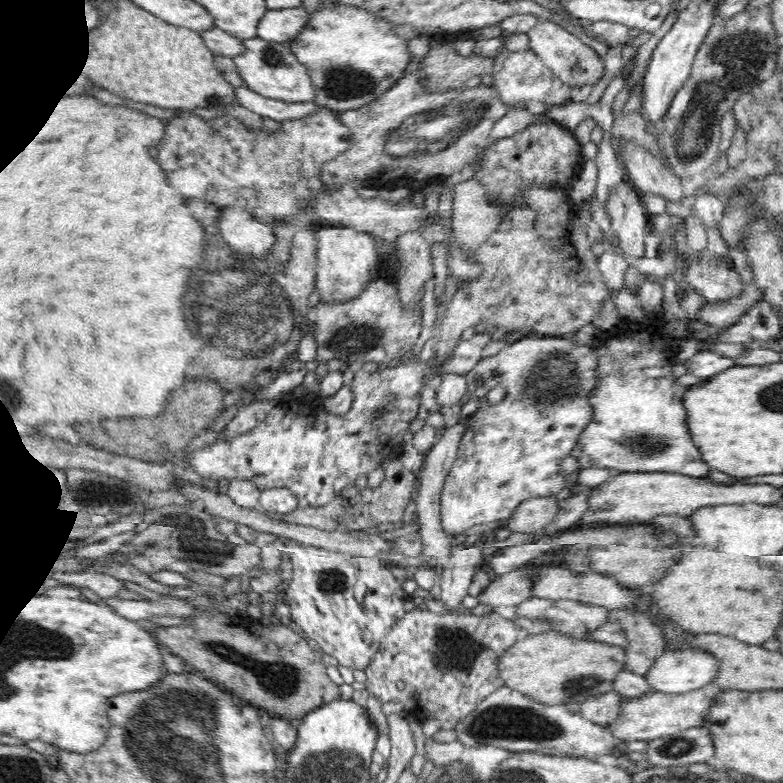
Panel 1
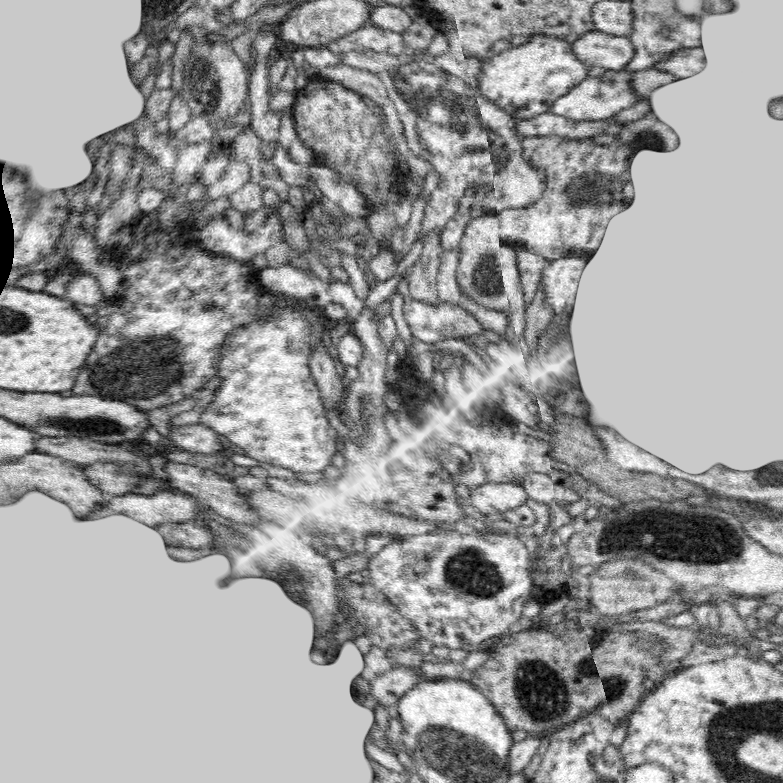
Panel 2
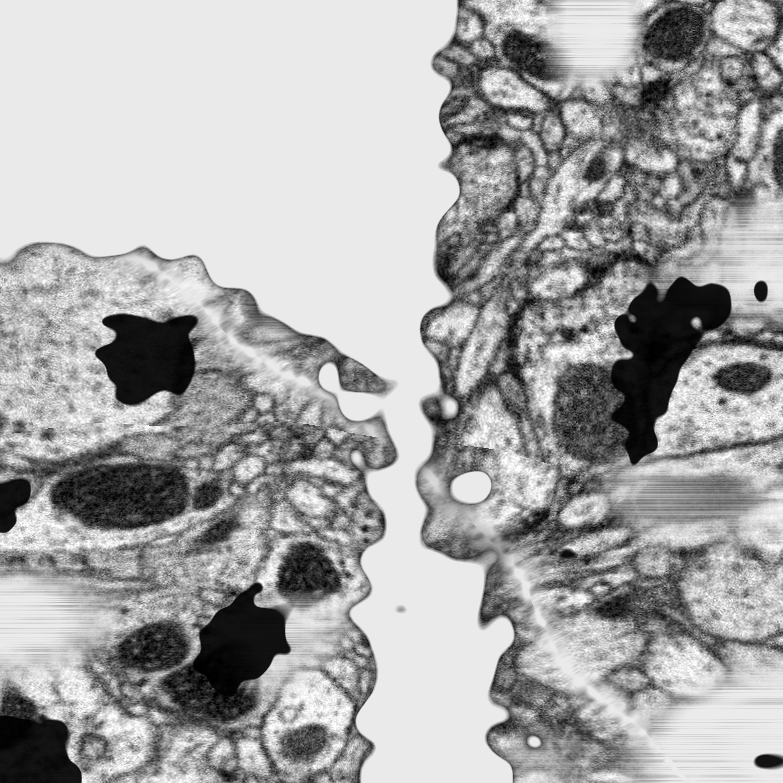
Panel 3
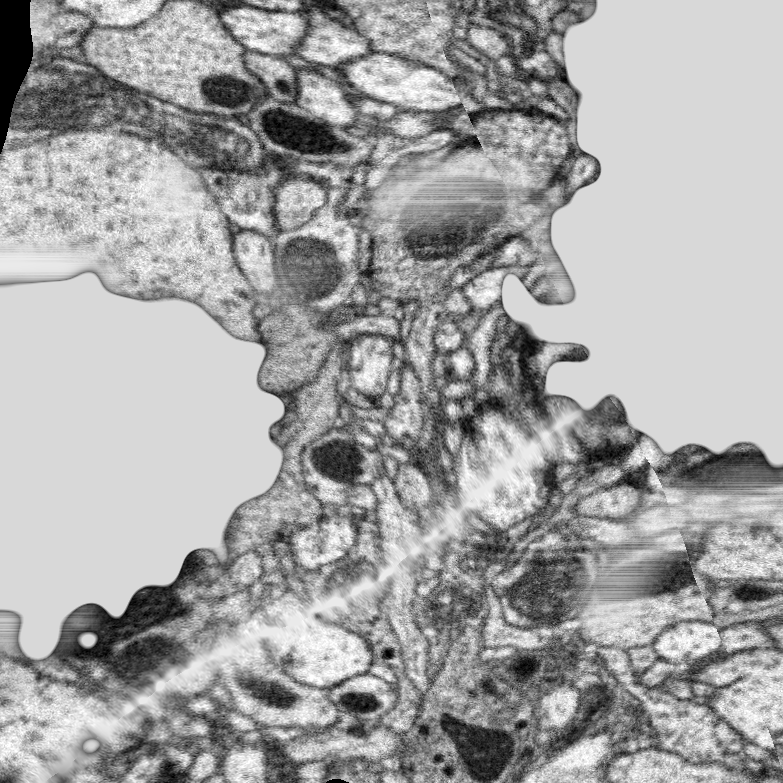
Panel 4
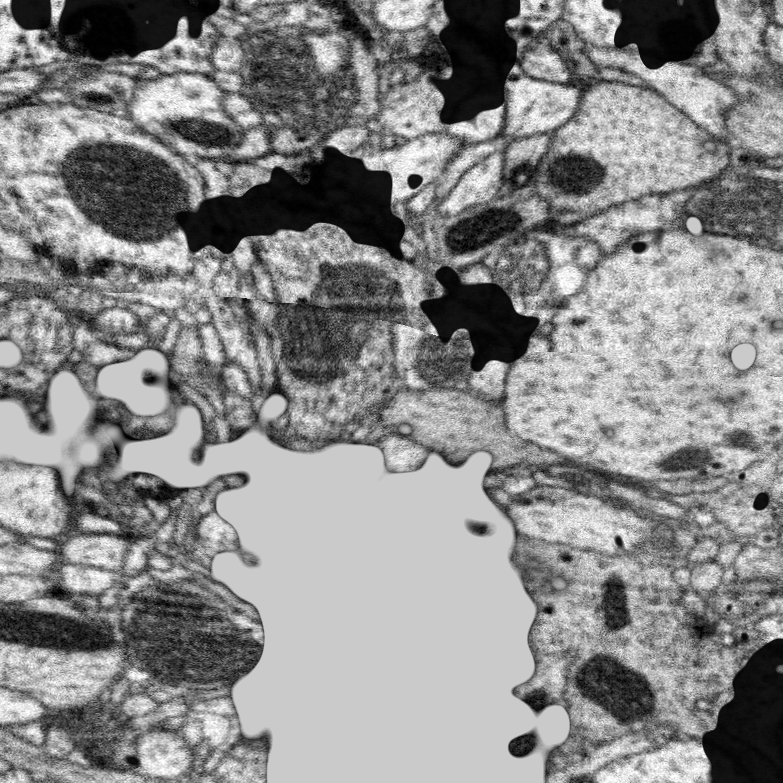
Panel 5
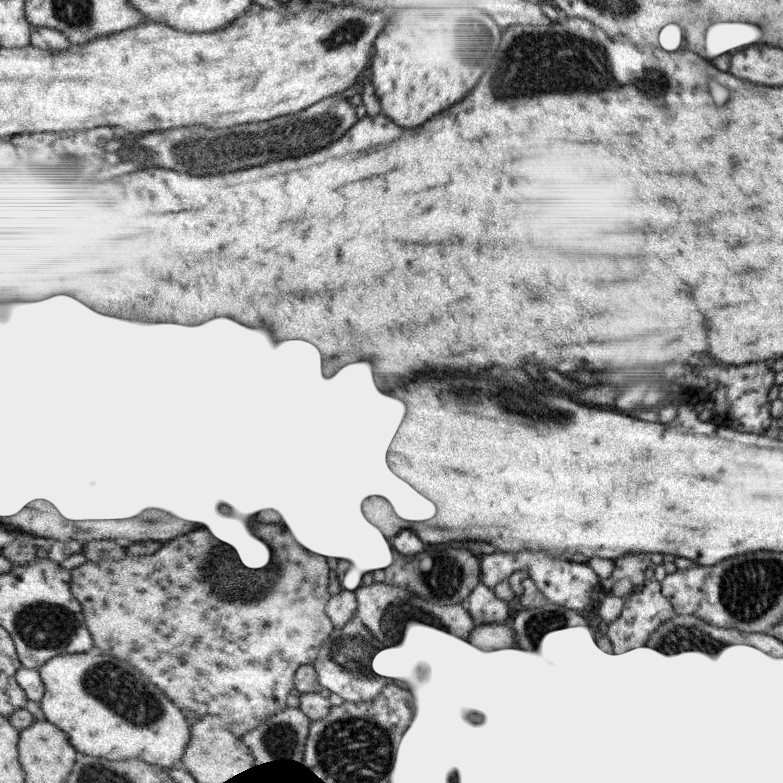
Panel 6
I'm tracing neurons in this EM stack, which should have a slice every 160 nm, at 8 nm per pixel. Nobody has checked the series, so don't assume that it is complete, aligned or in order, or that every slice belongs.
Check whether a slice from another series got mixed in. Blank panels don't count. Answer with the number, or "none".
6

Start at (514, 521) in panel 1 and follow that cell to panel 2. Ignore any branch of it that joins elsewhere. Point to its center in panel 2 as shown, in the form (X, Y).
(195, 438)

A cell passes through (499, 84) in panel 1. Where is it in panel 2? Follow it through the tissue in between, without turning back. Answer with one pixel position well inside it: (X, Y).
(373, 38)

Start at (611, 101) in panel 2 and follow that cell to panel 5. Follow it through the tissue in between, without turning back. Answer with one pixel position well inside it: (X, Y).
(481, 182)

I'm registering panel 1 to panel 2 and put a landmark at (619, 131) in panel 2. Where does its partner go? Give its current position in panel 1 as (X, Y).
(252, 99)

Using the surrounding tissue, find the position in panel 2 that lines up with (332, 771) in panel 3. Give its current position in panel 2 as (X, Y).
(412, 763)

